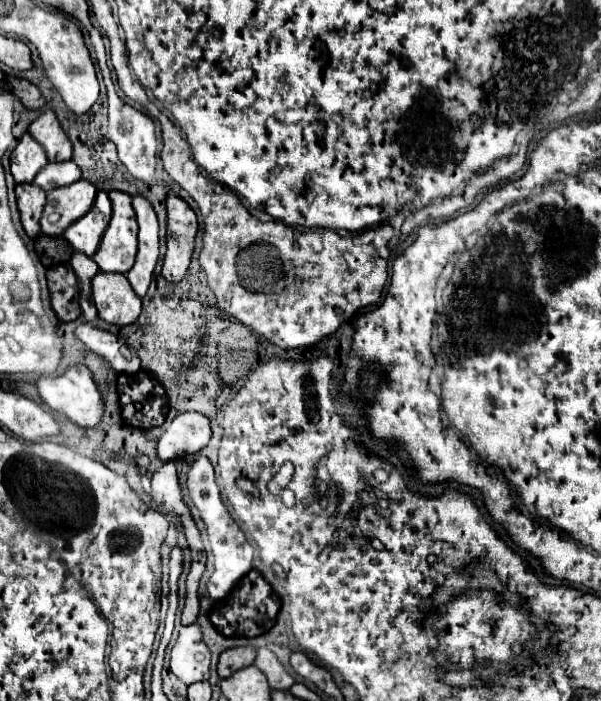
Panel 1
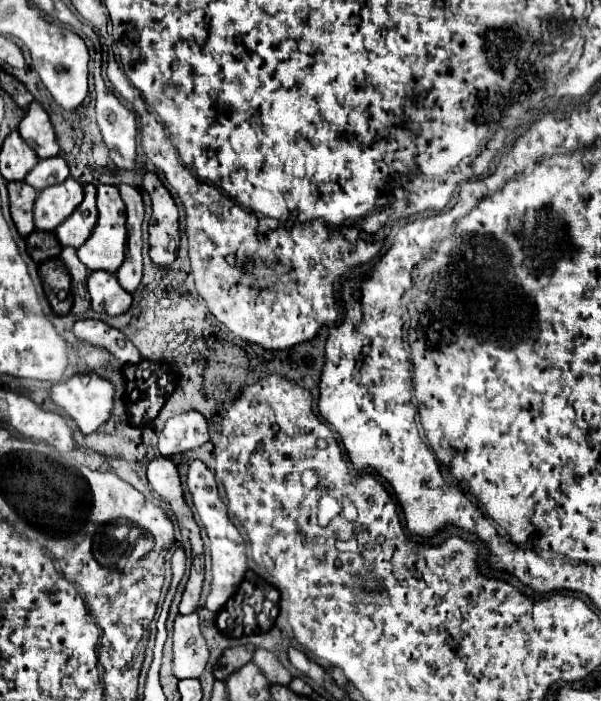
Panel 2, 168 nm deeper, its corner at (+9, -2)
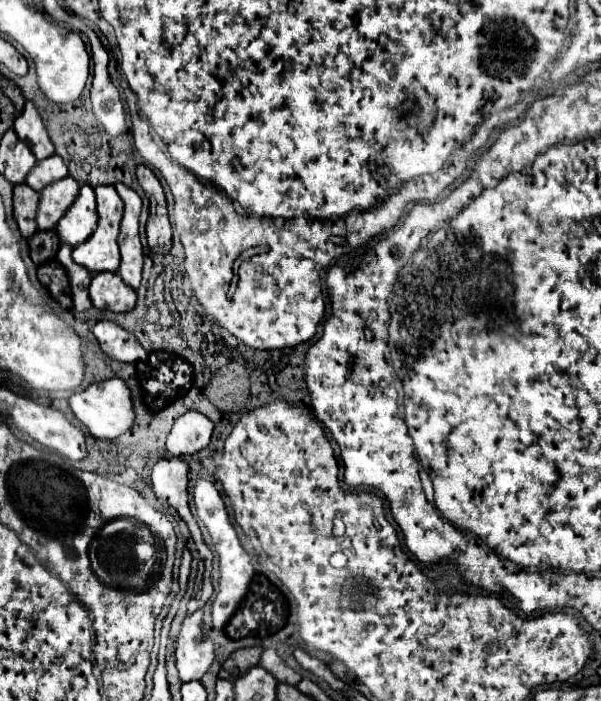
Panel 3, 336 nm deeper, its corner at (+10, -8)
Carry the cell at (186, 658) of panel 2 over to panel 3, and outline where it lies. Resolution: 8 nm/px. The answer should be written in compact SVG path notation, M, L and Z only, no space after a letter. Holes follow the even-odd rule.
M195 611L193 615L187 615L177 637L175 659L177 659L179 679L183 683L201 679L215 659L213 641L203 635L201 619L203 619L203 611Z

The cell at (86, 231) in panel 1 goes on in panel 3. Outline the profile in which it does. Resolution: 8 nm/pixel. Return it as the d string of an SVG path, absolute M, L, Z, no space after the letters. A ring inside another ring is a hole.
M83 185L79 197L69 207L69 211L57 223L57 235L63 243L77 247L85 243L97 225L97 209L95 209L95 191L89 185Z

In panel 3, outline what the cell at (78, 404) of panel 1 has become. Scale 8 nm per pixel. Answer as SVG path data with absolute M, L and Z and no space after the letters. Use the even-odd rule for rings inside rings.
M107 379L107 381L91 383L81 393L75 393L69 397L69 407L71 407L73 415L89 429L89 433L95 439L119 437L133 425L133 417L135 417L133 405L131 405L131 393L121 379Z

